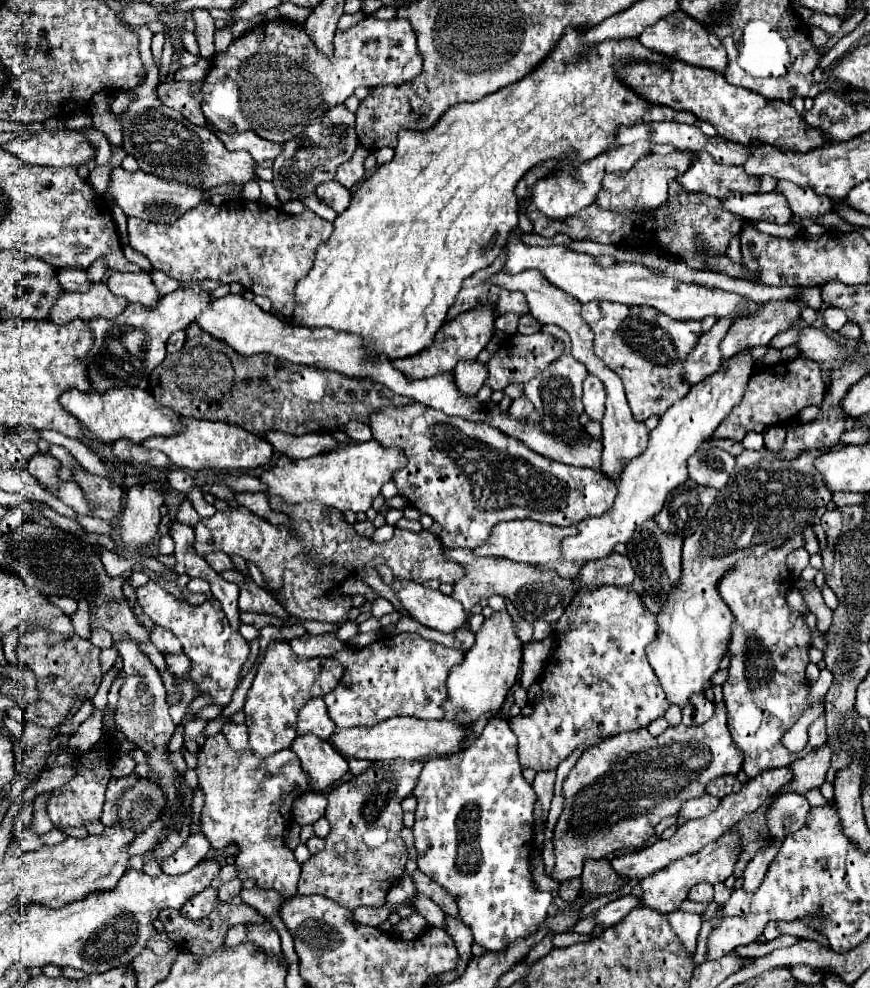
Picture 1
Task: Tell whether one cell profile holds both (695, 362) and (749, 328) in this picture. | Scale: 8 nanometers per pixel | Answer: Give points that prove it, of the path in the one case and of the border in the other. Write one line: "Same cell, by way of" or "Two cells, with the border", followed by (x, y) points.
Two cells, with the border (723, 362), (719, 344), (721, 343), (721, 340), (723, 340), (724, 335), (729, 331), (729, 328), (733, 325), (733, 320)

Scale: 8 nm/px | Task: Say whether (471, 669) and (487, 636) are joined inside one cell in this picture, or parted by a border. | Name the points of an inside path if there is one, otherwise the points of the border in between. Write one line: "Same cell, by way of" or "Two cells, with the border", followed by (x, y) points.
Same cell, by way of (477, 653)

